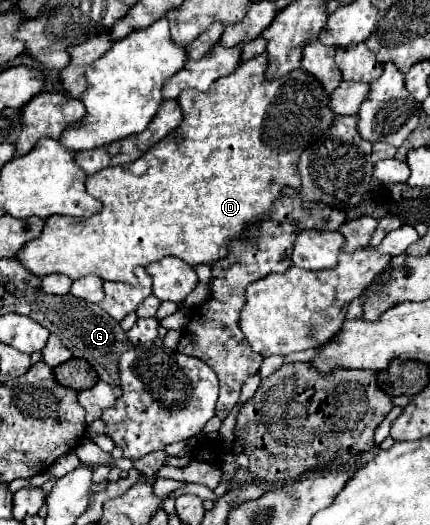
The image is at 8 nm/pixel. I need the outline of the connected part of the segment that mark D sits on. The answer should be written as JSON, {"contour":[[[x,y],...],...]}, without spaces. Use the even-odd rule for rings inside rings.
{"contour":[[[267,54],[255,56],[247,62],[241,62],[233,74],[219,78],[213,82],[213,86],[209,88],[209,92],[199,92],[199,90],[183,90],[177,98],[181,110],[183,110],[183,122],[163,140],[159,140],[153,148],[149,148],[139,160],[123,164],[123,166],[107,166],[101,172],[95,172],[91,176],[87,176],[87,186],[89,186],[89,194],[97,200],[103,202],[103,210],[91,218],[69,218],[69,216],[51,216],[45,222],[45,228],[41,232],[39,238],[31,240],[29,244],[25,244],[23,252],[17,254],[17,260],[21,260],[21,264],[25,268],[29,268],[33,274],[37,276],[47,276],[53,272],[59,274],[67,274],[71,280],[83,278],[87,274],[95,274],[101,280],[113,280],[113,282],[127,282],[127,284],[135,284],[135,274],[133,270],[137,266],[149,266],[151,262],[157,262],[165,256],[177,256],[181,260],[185,260],[189,266],[197,266],[197,264],[213,264],[221,258],[227,256],[227,248],[229,248],[229,240],[233,238],[241,238],[245,228],[249,224],[253,224],[259,214],[263,216],[265,212],[271,210],[271,206],[283,196],[283,188],[291,186],[295,190],[301,188],[301,178],[297,172],[297,160],[301,156],[301,148],[305,144],[309,144],[309,140],[313,140],[315,136],[323,136],[333,120],[335,120],[335,112],[329,108],[329,92],[323,88],[323,84],[313,78],[311,74],[303,72],[303,70],[293,70],[289,74],[285,74],[283,78],[275,78],[275,80],[267,80],[263,74],[267,72]]]}

